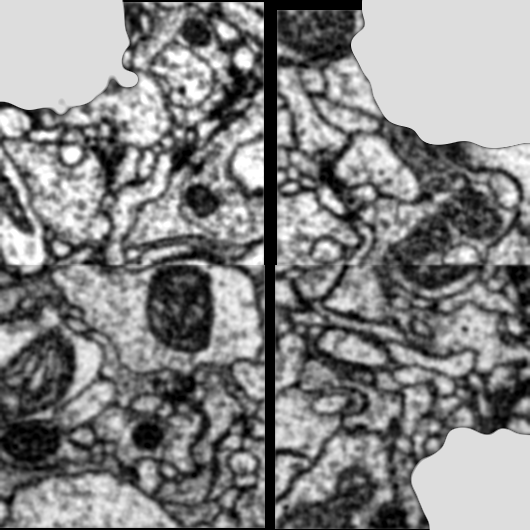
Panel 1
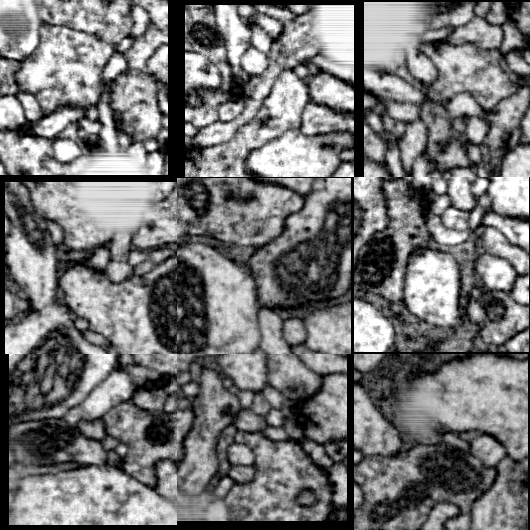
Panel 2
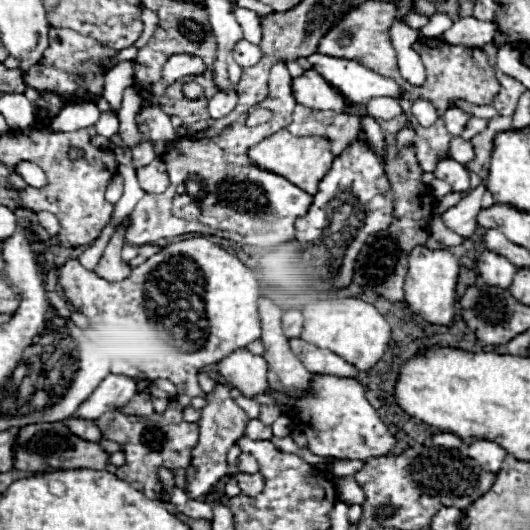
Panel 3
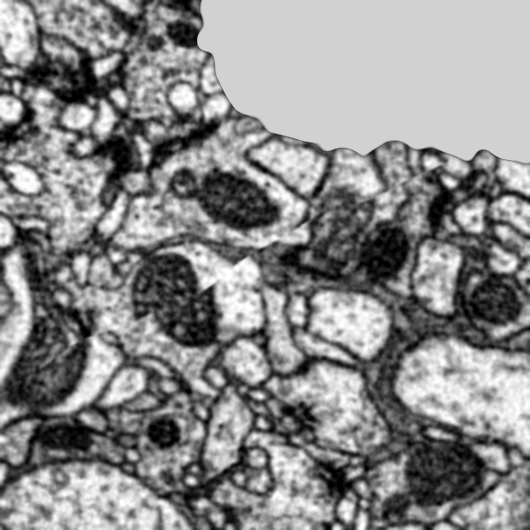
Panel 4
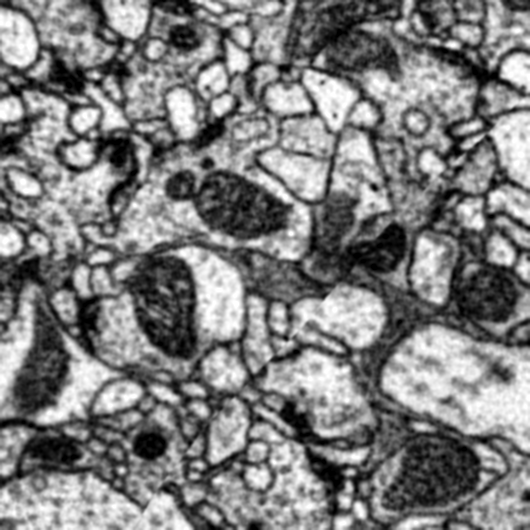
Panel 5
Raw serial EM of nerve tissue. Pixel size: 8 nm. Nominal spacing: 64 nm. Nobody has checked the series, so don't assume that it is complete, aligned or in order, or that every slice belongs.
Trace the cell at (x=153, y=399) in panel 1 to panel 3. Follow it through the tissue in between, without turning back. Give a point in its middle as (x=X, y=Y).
(x=141, y=405)

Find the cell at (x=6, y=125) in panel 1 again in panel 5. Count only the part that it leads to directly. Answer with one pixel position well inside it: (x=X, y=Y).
(x=7, y=109)

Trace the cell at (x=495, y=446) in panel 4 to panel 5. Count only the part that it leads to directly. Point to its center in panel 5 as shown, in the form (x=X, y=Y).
(x=488, y=458)

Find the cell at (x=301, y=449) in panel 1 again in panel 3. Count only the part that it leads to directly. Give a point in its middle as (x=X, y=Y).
(x=305, y=161)

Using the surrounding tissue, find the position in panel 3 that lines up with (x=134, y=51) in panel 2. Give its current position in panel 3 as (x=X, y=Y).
(x=143, y=53)

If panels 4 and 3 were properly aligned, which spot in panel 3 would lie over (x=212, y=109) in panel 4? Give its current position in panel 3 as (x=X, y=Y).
(x=220, y=104)

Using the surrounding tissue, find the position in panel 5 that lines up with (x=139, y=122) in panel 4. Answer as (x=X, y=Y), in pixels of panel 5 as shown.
(x=139, y=126)

